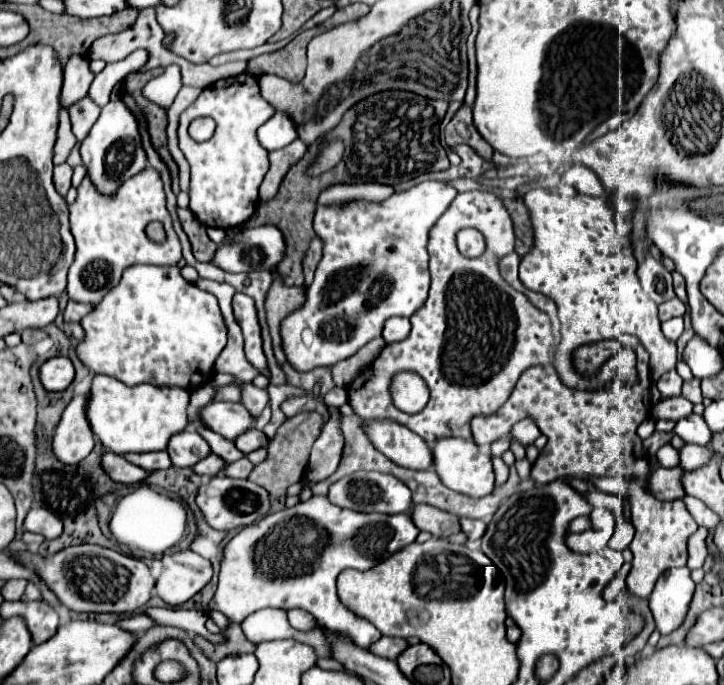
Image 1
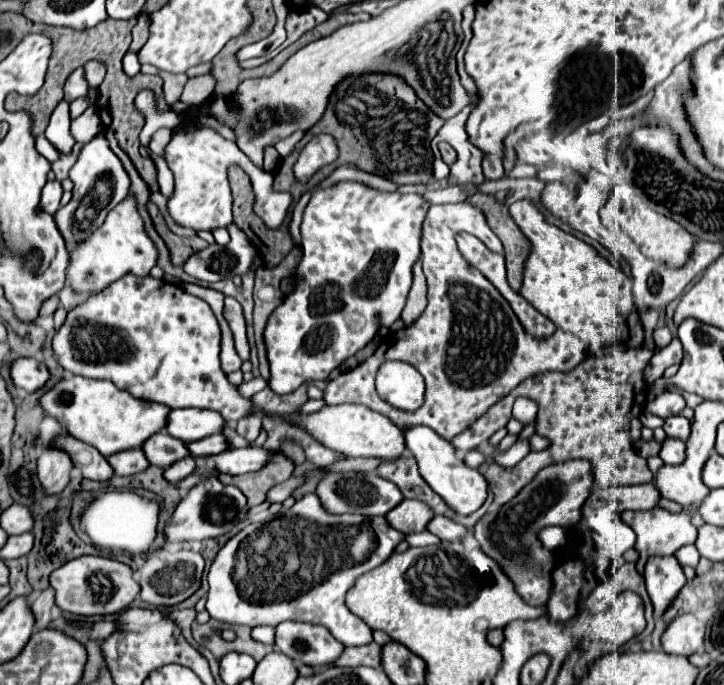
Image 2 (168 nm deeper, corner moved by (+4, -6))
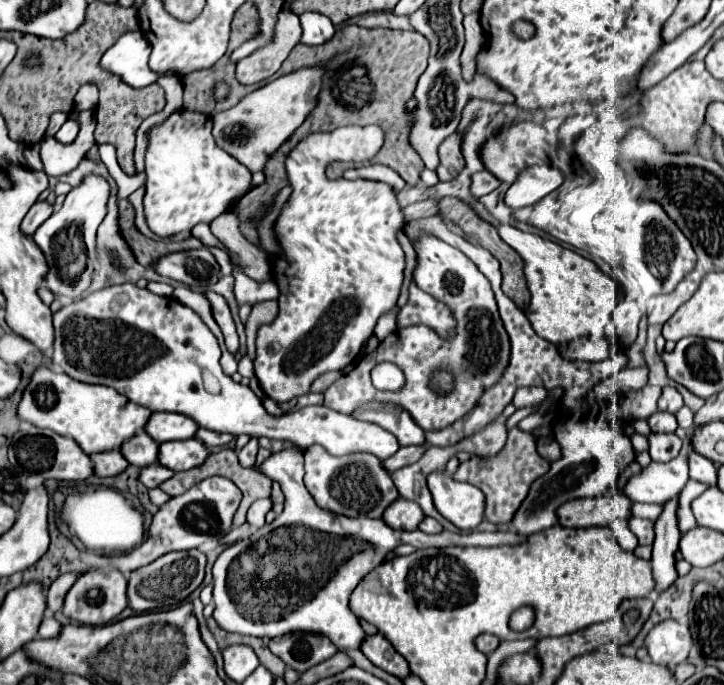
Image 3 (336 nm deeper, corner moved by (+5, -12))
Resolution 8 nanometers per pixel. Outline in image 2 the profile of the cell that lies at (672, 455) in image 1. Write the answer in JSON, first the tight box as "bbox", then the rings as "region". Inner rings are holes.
{"bbox":[635,440,661,458],"region":[[[639,440],[639,442],[635,444],[635,448],[637,448],[639,456],[643,456],[643,458],[649,458],[649,456],[657,456],[657,454],[659,454],[659,450],[661,450],[661,444],[657,444],[655,440],[651,440],[651,442]]]}

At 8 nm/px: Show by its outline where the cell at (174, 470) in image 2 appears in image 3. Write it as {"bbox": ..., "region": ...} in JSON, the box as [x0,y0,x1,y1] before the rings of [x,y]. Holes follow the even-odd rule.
{"bbox":[138,464,174,488],"region":[[[150,464],[150,466],[144,466],[140,470],[140,476],[138,480],[146,486],[146,488],[156,488],[158,484],[162,484],[162,480],[168,480],[174,472],[170,472],[168,468],[162,468],[160,464]]]}

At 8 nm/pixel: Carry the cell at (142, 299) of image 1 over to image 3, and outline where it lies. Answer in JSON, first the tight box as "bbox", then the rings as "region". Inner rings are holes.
{"bbox":[52,284,400,460],"region":[[[120,284],[120,286],[108,286],[100,292],[92,292],[86,298],[78,302],[64,304],[58,312],[54,312],[54,330],[56,330],[56,342],[52,360],[58,364],[68,376],[80,382],[92,382],[92,384],[104,384],[114,388],[116,392],[124,394],[130,402],[136,402],[152,412],[178,412],[184,416],[190,416],[198,426],[214,430],[214,432],[226,432],[226,434],[250,434],[250,436],[266,436],[276,440],[290,440],[292,444],[300,448],[308,448],[312,444],[324,446],[334,456],[344,456],[350,452],[370,452],[378,456],[380,460],[386,460],[396,454],[400,448],[398,440],[386,432],[384,428],[378,428],[376,424],[362,424],[360,420],[354,420],[348,414],[332,412],[326,406],[306,406],[302,410],[296,410],[292,414],[284,416],[270,416],[260,398],[244,384],[236,384],[230,376],[226,376],[220,368],[220,348],[216,336],[198,320],[196,312],[190,312],[190,308],[178,304],[178,300],[162,298],[146,288],[138,288],[136,284]]]}

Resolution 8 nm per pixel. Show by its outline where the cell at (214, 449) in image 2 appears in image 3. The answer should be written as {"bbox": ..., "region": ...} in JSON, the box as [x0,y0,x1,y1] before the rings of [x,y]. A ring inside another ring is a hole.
{"bbox":[158,440,208,472],"region":[[[172,440],[172,442],[162,442],[158,446],[158,464],[180,472],[180,470],[190,470],[196,464],[202,464],[208,456],[208,448],[198,442],[198,440]]]}

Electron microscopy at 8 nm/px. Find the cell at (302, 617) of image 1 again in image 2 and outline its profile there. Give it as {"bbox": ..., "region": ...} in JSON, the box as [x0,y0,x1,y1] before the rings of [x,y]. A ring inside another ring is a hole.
{"bbox":[275,622,345,668],"region":[[[281,622],[275,628],[275,646],[297,664],[313,668],[335,664],[345,650],[323,626],[303,622]]]}

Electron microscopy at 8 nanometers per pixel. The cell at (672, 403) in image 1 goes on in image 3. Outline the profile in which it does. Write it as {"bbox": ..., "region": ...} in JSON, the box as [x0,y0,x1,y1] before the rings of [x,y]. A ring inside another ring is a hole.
{"bbox":[658,386,684,414],"region":[[[672,386],[662,388],[662,396],[658,400],[658,410],[664,410],[664,412],[672,412],[674,414],[682,406],[684,406],[684,402],[682,402],[682,396],[680,396],[680,392],[676,388],[672,388]]]}

